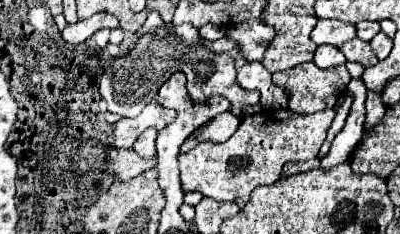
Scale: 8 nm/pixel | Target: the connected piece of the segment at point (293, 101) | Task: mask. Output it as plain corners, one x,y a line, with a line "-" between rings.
304,62
304,64
298,64
296,68
290,68
290,70
284,70
284,72
276,72
272,76
274,84
284,88
286,94
288,94
288,108
292,112
298,112
298,114
314,114
314,112
320,112
320,110
326,110
326,108
334,108
336,100
346,92
346,86
348,82
352,80
346,66
336,66
336,68
318,68
314,62

